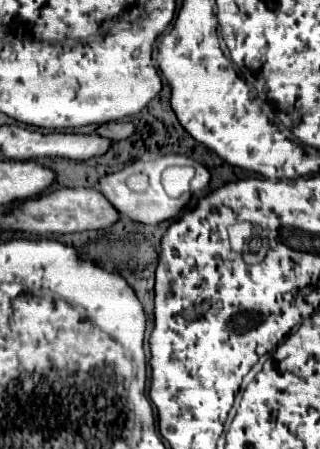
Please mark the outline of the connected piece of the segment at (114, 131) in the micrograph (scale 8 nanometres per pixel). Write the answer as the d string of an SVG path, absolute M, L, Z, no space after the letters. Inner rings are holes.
M117 121L117 123L105 123L105 125L99 125L95 129L97 135L105 137L105 139L113 139L113 141L121 141L121 139L127 139L135 133L135 127L133 123L125 123L125 121Z

